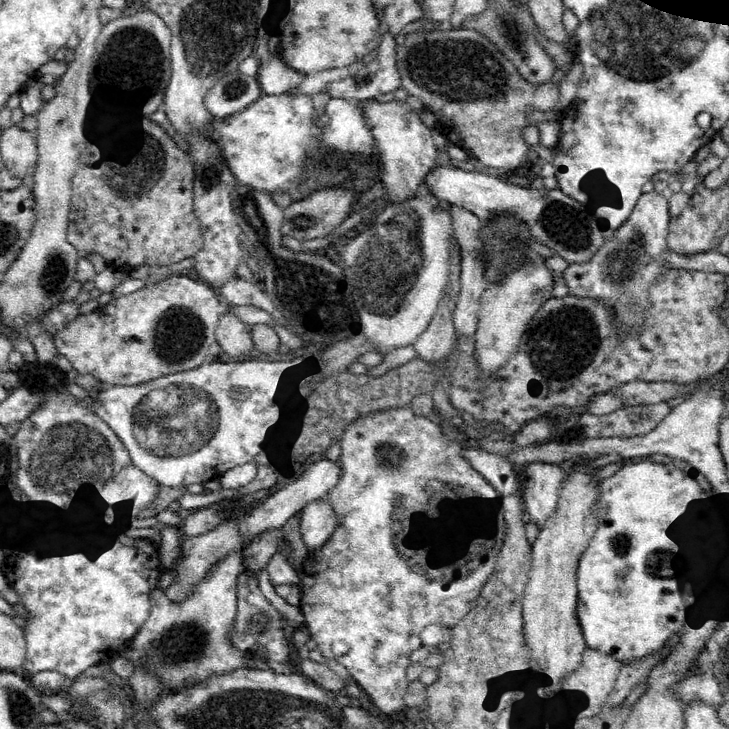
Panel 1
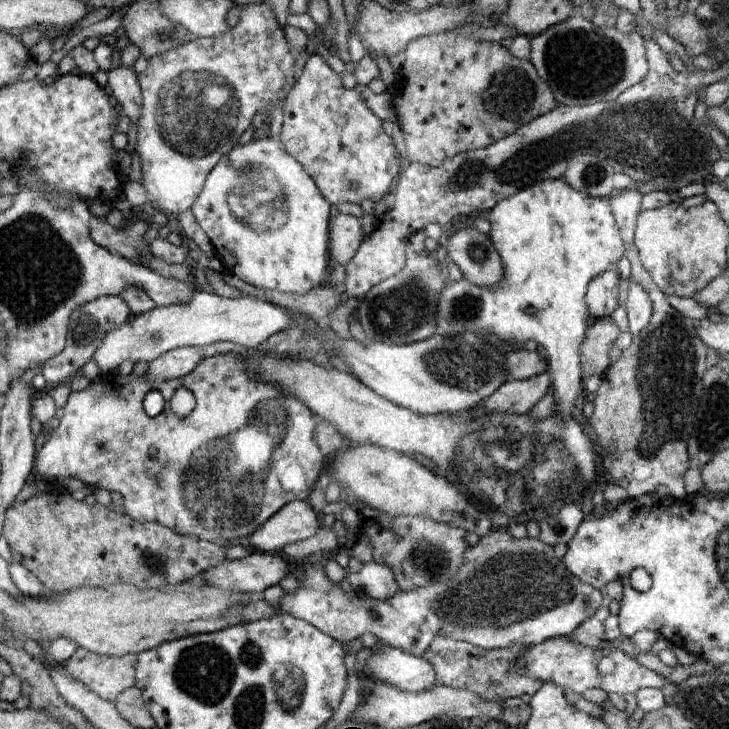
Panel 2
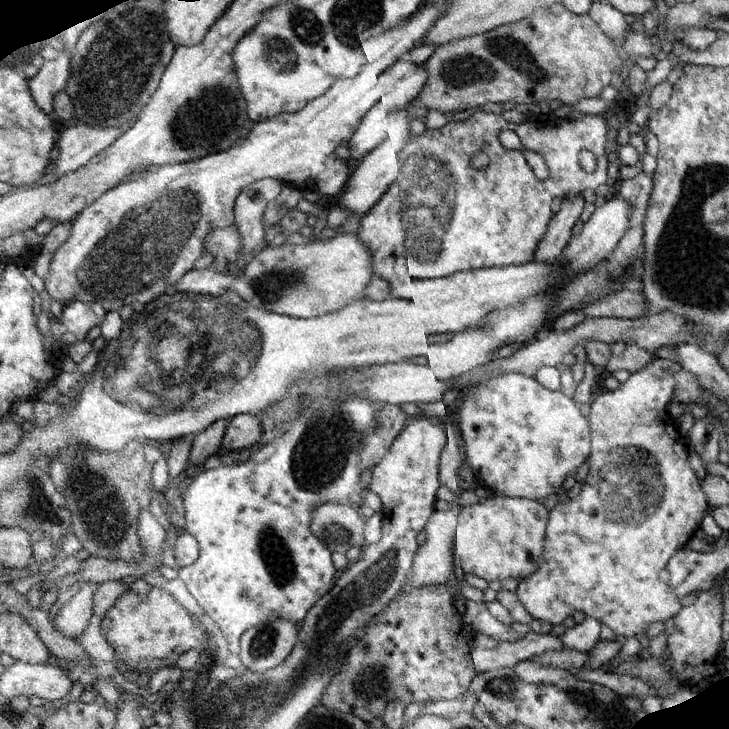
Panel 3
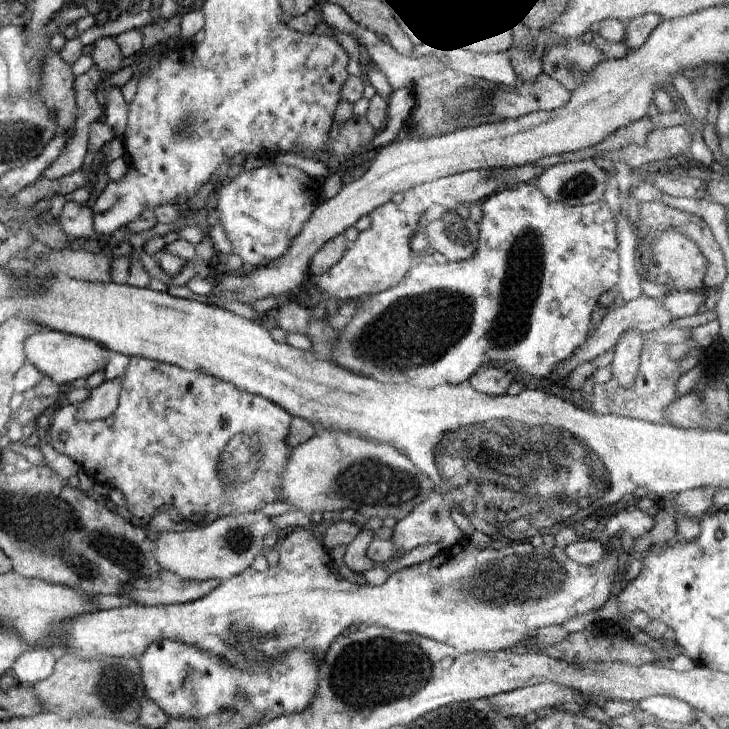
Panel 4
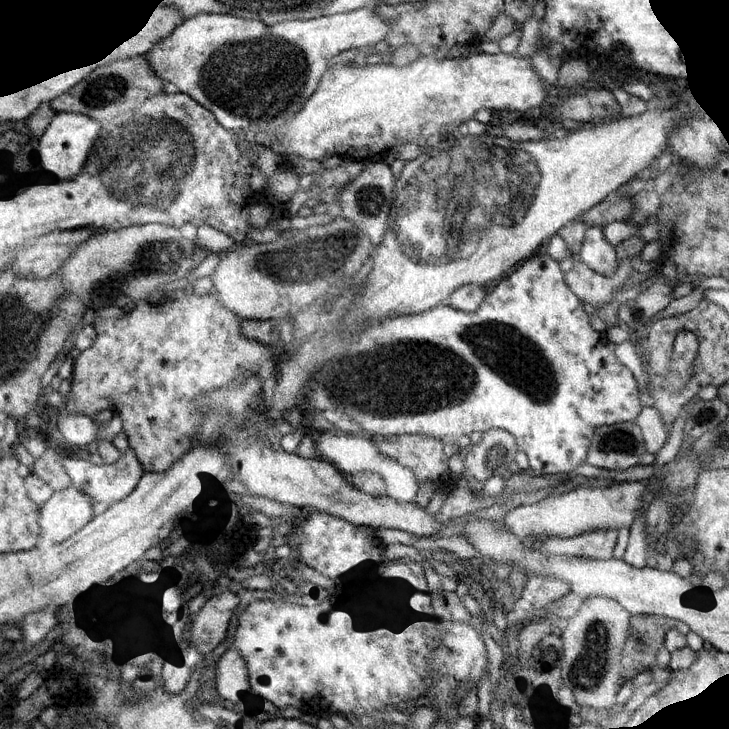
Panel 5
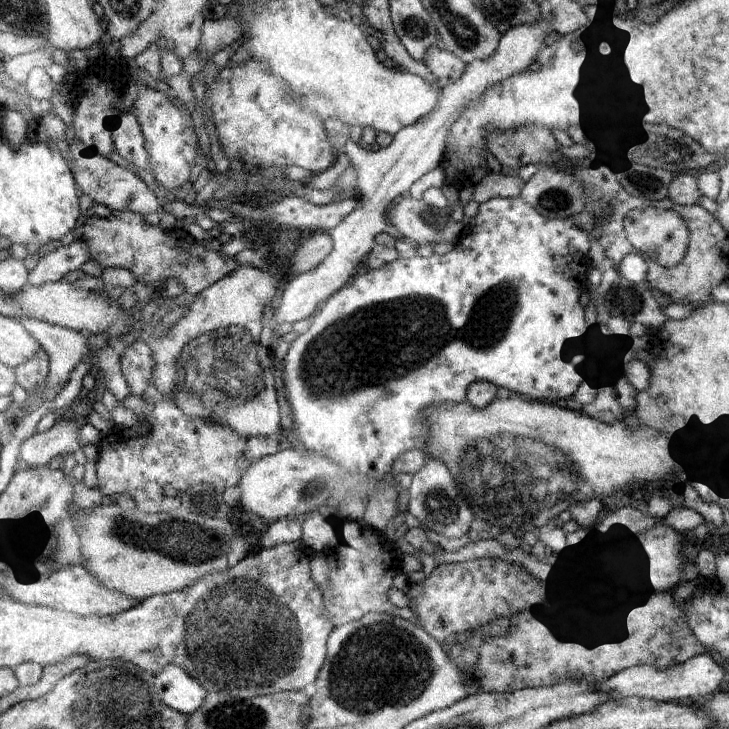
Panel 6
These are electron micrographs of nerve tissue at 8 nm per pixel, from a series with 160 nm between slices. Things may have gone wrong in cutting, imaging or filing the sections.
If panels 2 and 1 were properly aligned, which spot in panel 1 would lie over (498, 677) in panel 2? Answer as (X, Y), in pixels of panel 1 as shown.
(701, 315)

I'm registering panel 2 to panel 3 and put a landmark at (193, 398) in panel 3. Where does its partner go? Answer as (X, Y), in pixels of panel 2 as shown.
(527, 429)

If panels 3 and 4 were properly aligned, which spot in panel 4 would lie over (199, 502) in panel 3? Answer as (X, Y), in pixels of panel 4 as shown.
(573, 336)

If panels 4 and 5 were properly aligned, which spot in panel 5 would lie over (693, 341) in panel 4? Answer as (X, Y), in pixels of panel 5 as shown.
(674, 255)

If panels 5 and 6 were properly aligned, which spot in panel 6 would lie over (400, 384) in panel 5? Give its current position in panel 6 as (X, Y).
(390, 332)

